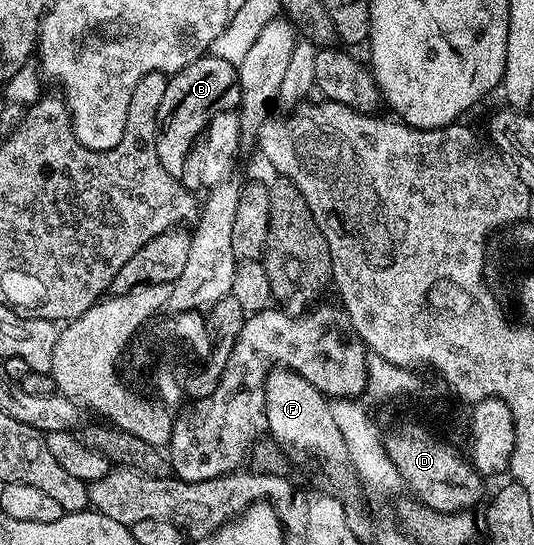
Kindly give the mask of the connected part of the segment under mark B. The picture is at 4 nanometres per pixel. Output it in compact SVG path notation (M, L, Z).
M206 55L195 59L195 63L187 63L187 67L172 74L171 81L172 92L177 92L177 97L167 95L163 103L159 103L157 150L159 163L163 163L167 175L180 179L189 153L208 130L209 120L216 113L227 113L238 108L240 75L238 66L232 65L227 59Z

